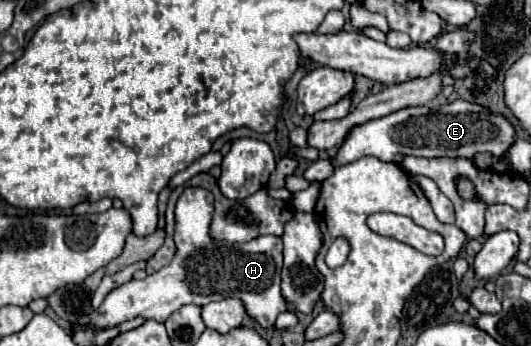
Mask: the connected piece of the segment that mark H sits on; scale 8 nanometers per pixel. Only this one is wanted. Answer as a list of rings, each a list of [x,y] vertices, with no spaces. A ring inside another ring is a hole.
[[[186,187],[176,201],[176,225],[174,241],[176,255],[170,265],[148,275],[142,281],[128,281],[122,287],[110,291],[100,309],[82,317],[78,325],[92,323],[96,329],[116,327],[128,319],[144,317],[164,323],[182,305],[208,305],[214,299],[238,297],[246,305],[246,313],[268,329],[276,317],[288,309],[280,293],[280,269],[282,269],[282,239],[264,235],[248,243],[218,245],[210,239],[210,215],[214,209],[214,197],[202,187]],[[196,277],[198,281],[196,281]]]

